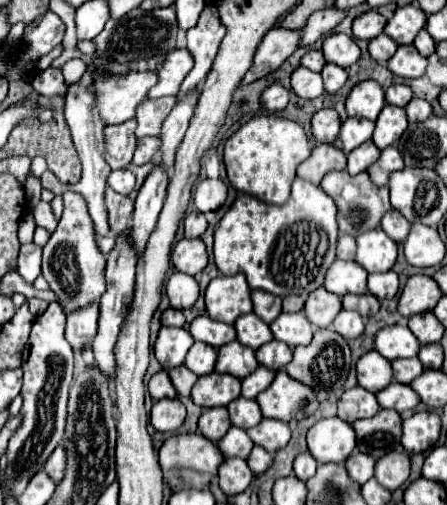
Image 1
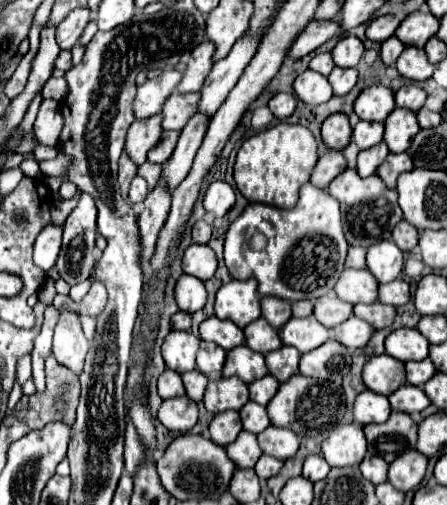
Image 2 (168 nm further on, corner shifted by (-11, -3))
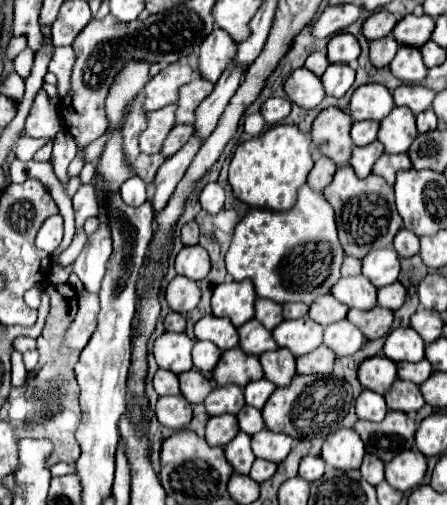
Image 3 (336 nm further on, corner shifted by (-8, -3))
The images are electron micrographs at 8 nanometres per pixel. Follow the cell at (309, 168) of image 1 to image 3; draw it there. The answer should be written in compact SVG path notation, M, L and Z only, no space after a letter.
M322 156L314 164L314 168L312 168L310 176L308 176L308 186L312 190L316 190L316 192L322 192L332 182L334 172L336 172L336 164L332 164L332 160L328 160L326 156Z

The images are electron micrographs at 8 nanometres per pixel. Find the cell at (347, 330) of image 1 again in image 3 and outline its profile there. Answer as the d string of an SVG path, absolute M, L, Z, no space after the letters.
M340 320L324 330L324 344L336 352L336 356L352 356L366 342L360 328L356 328L350 320Z

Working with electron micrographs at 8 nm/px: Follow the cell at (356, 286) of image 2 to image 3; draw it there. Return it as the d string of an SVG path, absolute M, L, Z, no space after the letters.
M362 274L340 278L332 286L332 296L348 308L372 310L376 306L376 286Z

